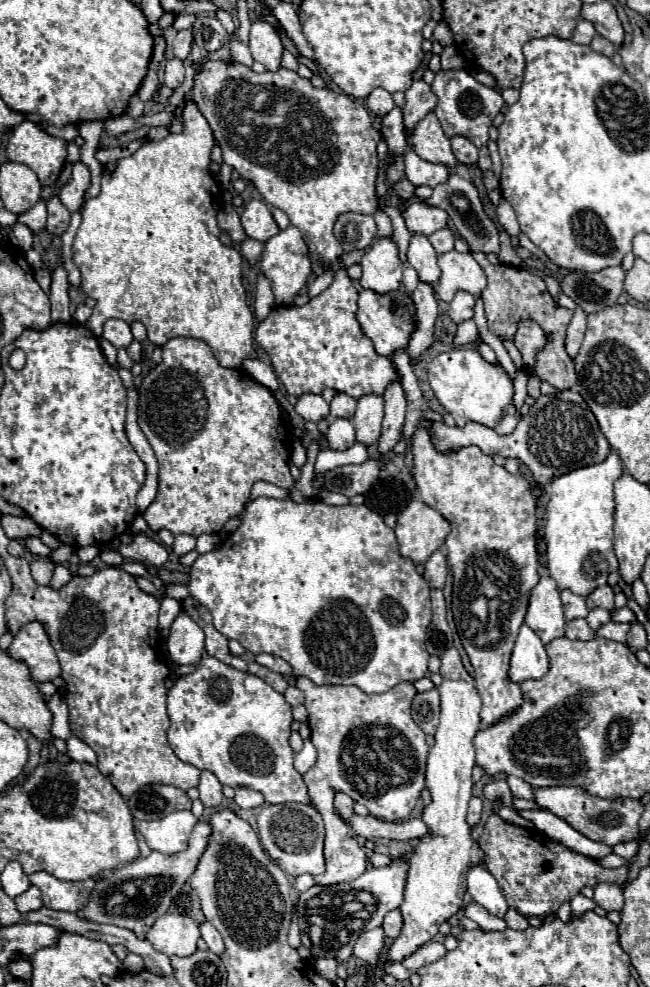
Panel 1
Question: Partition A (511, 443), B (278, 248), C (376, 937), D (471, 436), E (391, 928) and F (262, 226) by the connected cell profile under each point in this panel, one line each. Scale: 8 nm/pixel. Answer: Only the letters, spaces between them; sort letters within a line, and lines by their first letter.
A D
B
C
E
F

